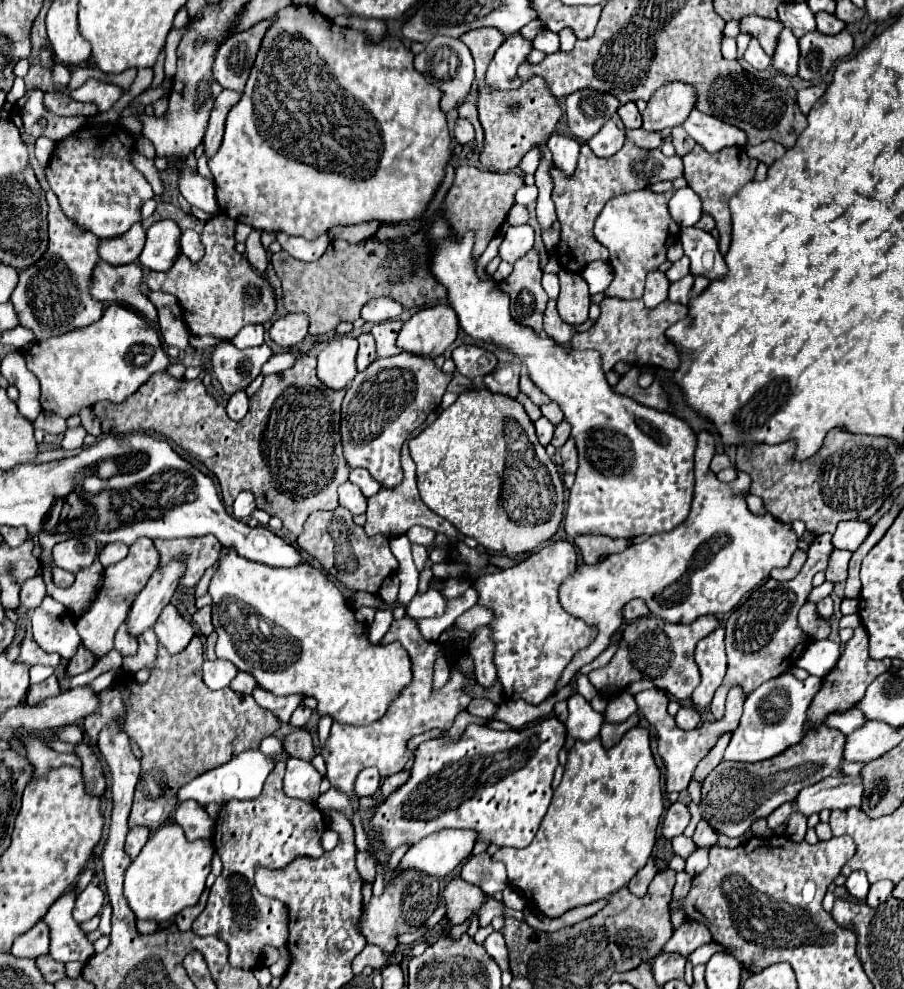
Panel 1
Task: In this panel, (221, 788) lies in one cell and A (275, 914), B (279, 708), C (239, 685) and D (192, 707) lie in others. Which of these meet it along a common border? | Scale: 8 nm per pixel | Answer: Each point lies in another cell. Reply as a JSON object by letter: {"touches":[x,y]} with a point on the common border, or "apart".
{"A":{"touches":[256,795]},"B":"apart","C":"apart","D":{"touches":[213,768]}}

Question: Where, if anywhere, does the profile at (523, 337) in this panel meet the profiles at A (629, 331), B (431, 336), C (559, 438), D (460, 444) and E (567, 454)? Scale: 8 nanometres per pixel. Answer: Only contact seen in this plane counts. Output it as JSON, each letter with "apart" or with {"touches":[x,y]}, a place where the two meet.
{"A":{"touches":[590,349]},"B":{"touches":[455,316]},"C":{"touches":[569,425]},"D":{"touches":[565,506]},"E":{"touches":[577,452]}}

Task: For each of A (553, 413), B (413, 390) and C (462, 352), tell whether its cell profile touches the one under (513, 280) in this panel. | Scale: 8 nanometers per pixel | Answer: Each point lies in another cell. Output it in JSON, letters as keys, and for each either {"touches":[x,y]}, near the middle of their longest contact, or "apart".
{"A":"apart","B":"apart","C":"apart"}

